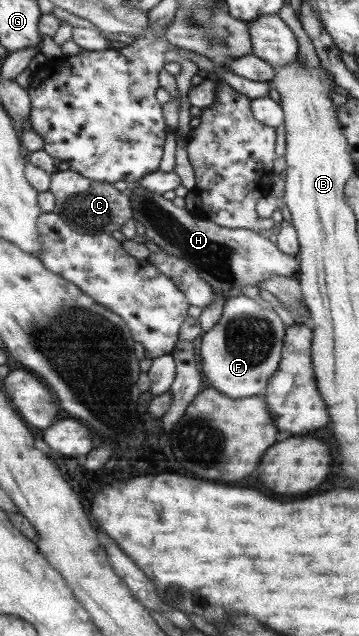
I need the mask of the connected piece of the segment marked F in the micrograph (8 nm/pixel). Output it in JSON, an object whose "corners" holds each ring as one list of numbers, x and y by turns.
{"corners":[[234,292,223,308,221,318,199,337,203,375,209,386,231,398,264,395,281,366,286,325,277,312,263,308,241,293]]}

